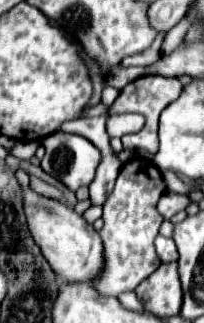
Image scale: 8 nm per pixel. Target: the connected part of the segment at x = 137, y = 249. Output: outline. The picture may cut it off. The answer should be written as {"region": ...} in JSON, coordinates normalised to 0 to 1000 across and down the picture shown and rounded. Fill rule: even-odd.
{"region":[[[652,492],[603,511],[574,567],[505,628],[505,709],[485,715],[515,759],[515,839],[456,876],[495,913],[583,913],[613,901],[662,901],[662,889],[721,864],[779,820],[750,746],[779,721],[799,672],[760,647],[779,610],[809,598],[809,560],[789,529],[711,492]]]}

